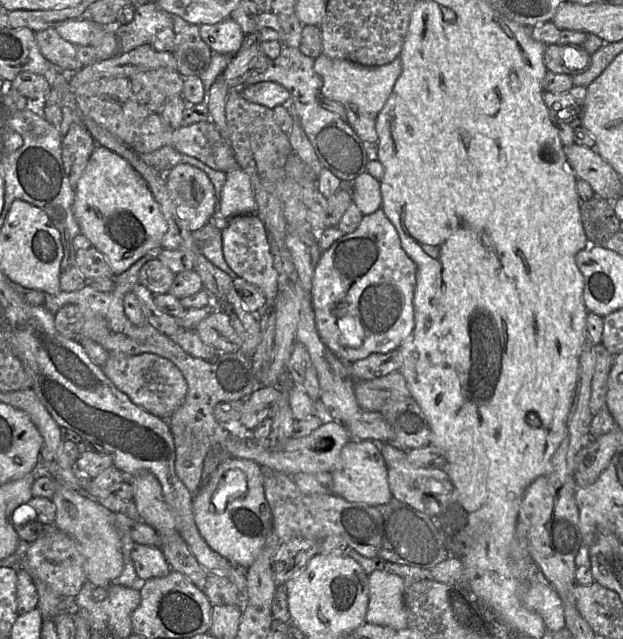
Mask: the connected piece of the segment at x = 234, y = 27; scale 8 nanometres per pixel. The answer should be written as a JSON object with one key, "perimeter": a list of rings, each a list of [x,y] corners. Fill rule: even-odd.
{"perimeter":[[[231,17],[217,23],[198,25],[202,40],[213,52],[234,55],[245,37],[239,24]]]}

